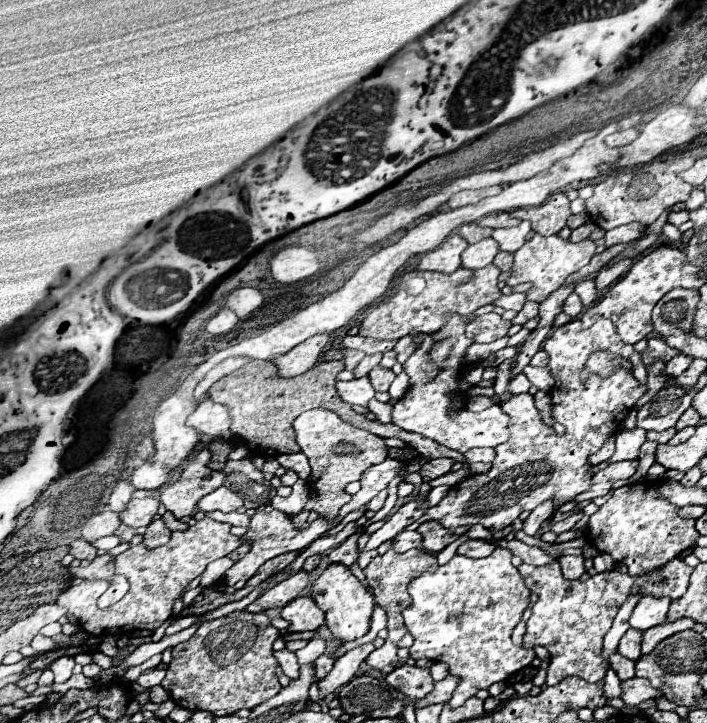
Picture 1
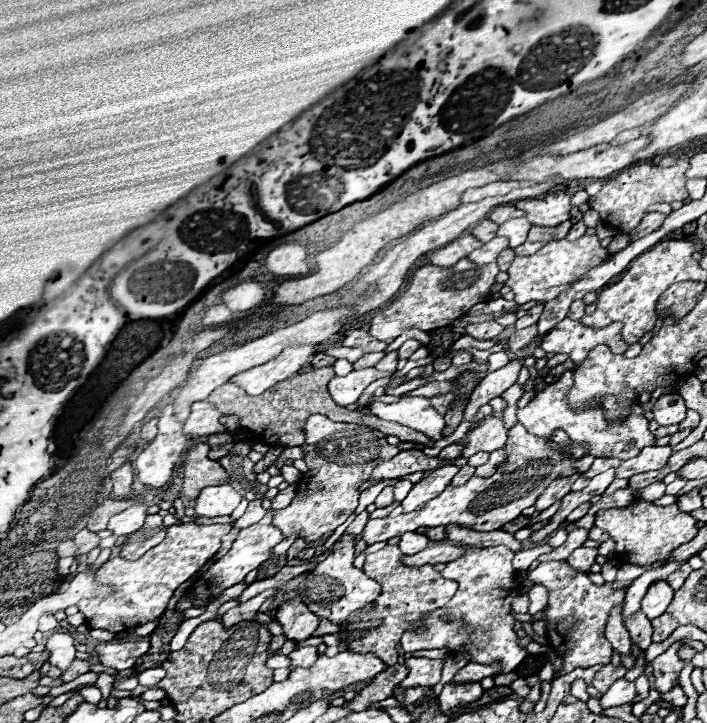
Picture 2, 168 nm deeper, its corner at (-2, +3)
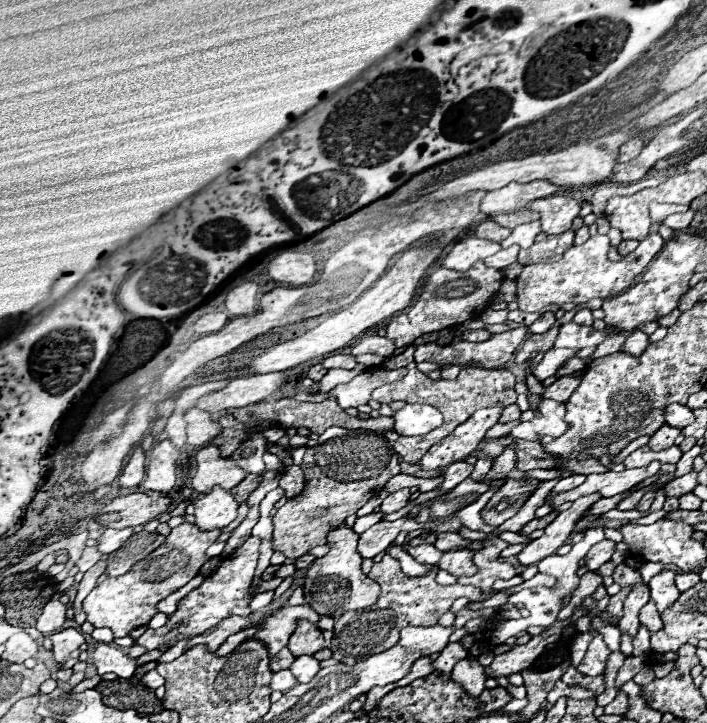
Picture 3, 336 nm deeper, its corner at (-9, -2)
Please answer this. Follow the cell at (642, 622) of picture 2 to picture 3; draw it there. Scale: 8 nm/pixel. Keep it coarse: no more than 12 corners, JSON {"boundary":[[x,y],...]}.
{"boundary":[[655,602],[641,608],[639,620],[649,632],[663,628]]}

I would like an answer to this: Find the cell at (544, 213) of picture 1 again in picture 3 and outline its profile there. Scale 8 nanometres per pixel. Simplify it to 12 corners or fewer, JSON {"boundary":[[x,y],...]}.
{"boundary":[[571,196],[535,200],[531,210],[541,214],[547,234],[571,228],[581,202]]}

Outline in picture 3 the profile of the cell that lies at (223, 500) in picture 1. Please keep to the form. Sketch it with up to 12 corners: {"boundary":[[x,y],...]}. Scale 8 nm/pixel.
{"boundary":[[223,488],[195,502],[201,530],[225,528],[237,518],[239,502]]}

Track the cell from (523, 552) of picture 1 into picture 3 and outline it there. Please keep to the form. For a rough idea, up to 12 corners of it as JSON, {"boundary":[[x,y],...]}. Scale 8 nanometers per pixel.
{"boundary":[[453,532],[439,534],[437,546],[441,552],[465,548],[471,540]]}

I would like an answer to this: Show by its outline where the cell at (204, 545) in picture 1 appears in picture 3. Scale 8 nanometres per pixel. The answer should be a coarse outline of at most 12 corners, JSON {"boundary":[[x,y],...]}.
{"boundary":[[183,522],[83,600],[87,622],[127,636],[209,560],[221,530]]}

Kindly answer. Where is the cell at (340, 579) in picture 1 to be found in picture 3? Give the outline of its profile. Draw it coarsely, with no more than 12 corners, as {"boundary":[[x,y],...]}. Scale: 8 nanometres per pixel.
{"boundary":[[329,532],[331,550],[307,570],[303,592],[317,614],[339,620],[377,602],[361,570],[359,534]]}

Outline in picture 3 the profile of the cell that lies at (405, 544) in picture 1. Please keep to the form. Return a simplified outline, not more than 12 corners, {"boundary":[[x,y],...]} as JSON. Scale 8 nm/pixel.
{"boundary":[[433,544],[409,546],[407,552],[423,564],[437,564],[441,552]]}

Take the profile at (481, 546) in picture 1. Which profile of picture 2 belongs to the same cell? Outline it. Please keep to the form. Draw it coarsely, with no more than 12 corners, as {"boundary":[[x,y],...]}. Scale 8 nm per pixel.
{"boundary":[[450,541],[428,545],[416,555],[402,555],[412,567],[450,563],[464,553]]}

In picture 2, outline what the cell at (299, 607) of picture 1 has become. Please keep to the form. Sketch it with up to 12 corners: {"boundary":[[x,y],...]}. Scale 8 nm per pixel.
{"boundary":[[300,599],[286,601],[276,617],[286,639],[310,639],[320,623]]}

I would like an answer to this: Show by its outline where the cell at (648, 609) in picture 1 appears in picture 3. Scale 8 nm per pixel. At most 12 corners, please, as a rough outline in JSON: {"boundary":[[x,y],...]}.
{"boundary":[[659,572],[649,582],[659,614],[679,598],[675,572]]}

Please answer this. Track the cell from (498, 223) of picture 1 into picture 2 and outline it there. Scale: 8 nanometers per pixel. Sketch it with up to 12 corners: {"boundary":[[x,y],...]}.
{"boundary":[[500,205],[488,217],[502,225],[508,219],[522,217],[524,211],[514,205]]}

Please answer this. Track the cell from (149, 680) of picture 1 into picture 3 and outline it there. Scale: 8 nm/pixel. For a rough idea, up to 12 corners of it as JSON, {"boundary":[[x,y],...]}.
{"boundary":[[151,670],[141,680],[147,688],[157,690],[165,684],[165,678]]}

